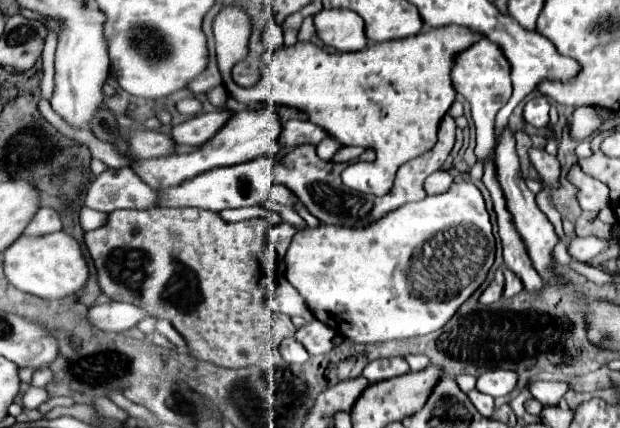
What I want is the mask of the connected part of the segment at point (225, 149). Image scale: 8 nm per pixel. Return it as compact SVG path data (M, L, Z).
M244 110L244 112L232 114L230 120L208 142L198 146L194 152L136 160L136 162L132 162L132 168L150 188L164 190L164 188L180 186L180 184L192 180L194 176L214 170L214 168L242 164L242 162L258 158L258 156L274 156L280 152L278 134L280 134L280 120L274 110Z

